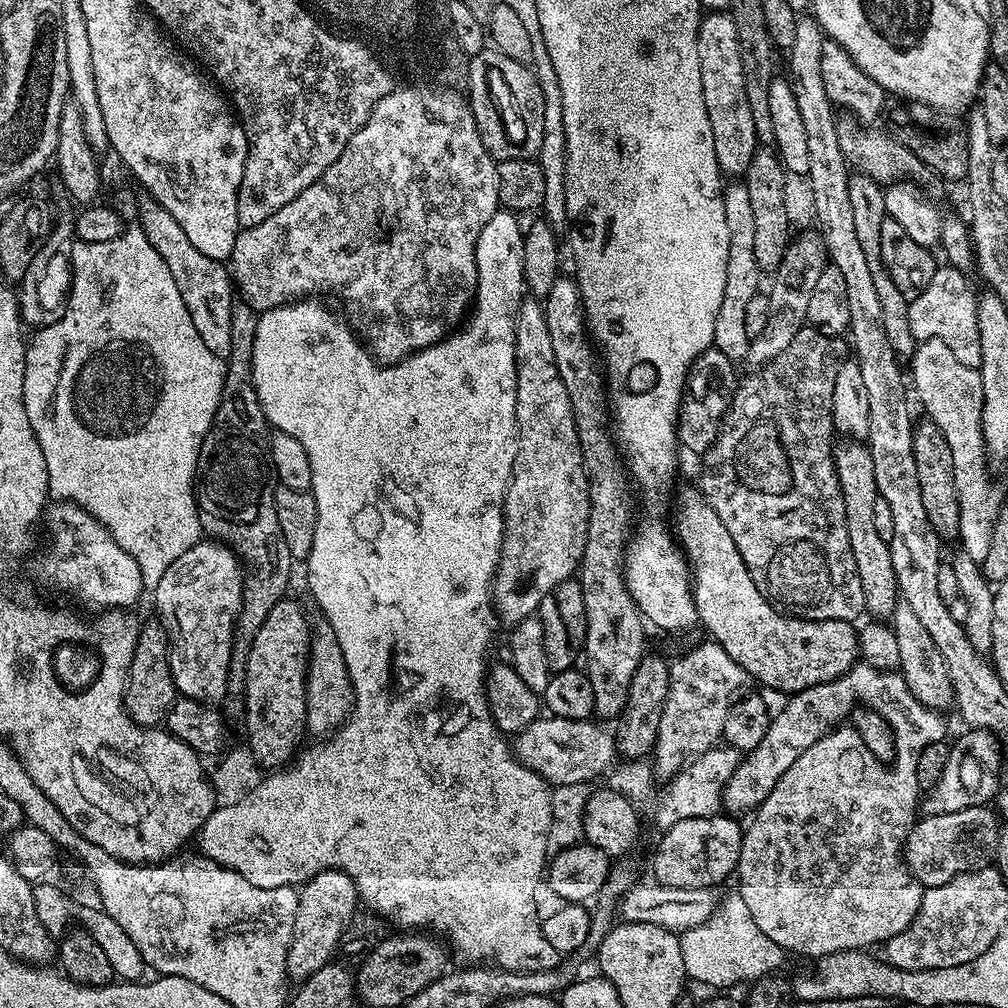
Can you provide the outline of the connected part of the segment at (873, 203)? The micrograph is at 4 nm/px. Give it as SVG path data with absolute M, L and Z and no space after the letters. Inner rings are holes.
M867 178L857 179L854 186L849 187L848 193L852 199L852 213L854 214L854 230L858 234L858 242L862 246L866 257L866 266L871 270L873 280L877 281L875 290L878 292L879 304L882 306L882 318L884 329L888 335L888 346L896 353L897 357L908 358L916 350L918 341L912 337L912 331L908 326L908 305L905 293L894 286L894 282L888 277L888 272L880 260L880 231L882 222L886 219L884 210L885 189L876 181Z

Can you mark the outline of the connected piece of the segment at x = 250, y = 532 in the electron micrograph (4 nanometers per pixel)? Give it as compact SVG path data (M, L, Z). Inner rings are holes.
M240 302L233 307L224 385L214 422L200 447L194 485L203 535L223 544L246 569L244 601L232 635L228 695L222 701L223 715L229 721L237 722L244 719L244 683L250 646L254 646L254 638L262 628L266 614L274 610L279 600L285 599L288 571L294 567L293 558L282 538L282 526L278 526L278 484L274 479L270 425L252 384L252 351L257 319L257 313L247 304Z

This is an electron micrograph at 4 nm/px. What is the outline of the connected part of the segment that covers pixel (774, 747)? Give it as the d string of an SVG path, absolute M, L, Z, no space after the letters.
M857 662L845 676L840 676L836 680L831 680L825 684L818 686L810 686L806 690L797 692L787 697L788 705L781 710L780 713L771 717L766 734L762 738L762 742L758 742L758 746L754 746L752 752L747 753L737 763L736 769L726 782L724 787L724 797L722 799L722 808L728 814L740 814L736 812L751 813L759 808L761 802L770 794L770 790L774 790L774 786L782 778L782 774L786 774L786 770L790 770L790 766L794 766L794 762L798 762L798 758L806 750L810 750L810 746L814 746L814 742L818 742L826 733L832 729L841 727L851 717L852 712L858 706L865 708L873 708L878 714L882 714L882 718L886 718L886 722L892 727L892 733L896 735L898 741L898 752L902 757L903 763L908 766L915 765L918 754L926 746L930 746L934 742L944 740L944 720L939 711L935 708L926 708L922 702L918 702L918 698L914 698L914 694L908 689L908 683L905 682L899 671L889 670L879 672L877 668L872 668L869 664Z

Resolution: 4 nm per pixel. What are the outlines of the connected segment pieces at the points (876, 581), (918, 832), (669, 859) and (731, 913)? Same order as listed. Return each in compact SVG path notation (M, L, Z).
M840 442L844 444L835 445L834 451L830 456L830 463L834 469L834 479L836 482L837 489L844 503L844 521L846 522L846 534L848 535L848 541L850 542L850 554L854 558L854 566L858 570L858 578L862 582L862 594L864 595L864 606L869 613L873 612L873 617L876 618L888 618L891 617L892 613L896 611L898 607L898 593L896 591L896 579L894 578L894 566L892 565L892 559L890 558L890 550L888 549L888 541L883 540L882 537L874 530L874 519L873 519L873 505L874 498L876 497L876 483L874 482L874 462L870 458L868 453L867 443L864 442Z
M991 807L967 808L958 814L938 814L917 819L902 853L909 872L925 888L942 886L962 872L989 867L996 851L998 823Z
M717 814L706 818L686 818L663 833L660 845L656 848L656 857L652 868L656 871L655 883L691 888L692 876L724 876L735 873L740 862L740 847L744 841L742 824L739 819L728 814Z
M732 894L725 900L723 897L702 926L679 933L679 938L685 977L691 983L693 980L712 988L708 990L732 990L743 980L755 982L761 976L771 976L786 959L784 949L770 942L770 938L758 930L758 922L750 918L750 910L739 894Z

